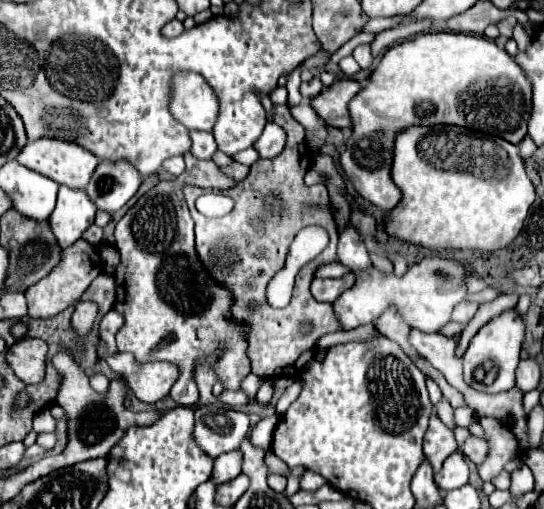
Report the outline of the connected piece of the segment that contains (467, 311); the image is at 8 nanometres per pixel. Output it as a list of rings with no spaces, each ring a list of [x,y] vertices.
[[[459,303],[451,315],[451,321],[459,321],[459,323],[469,323],[477,311],[477,303]]]

